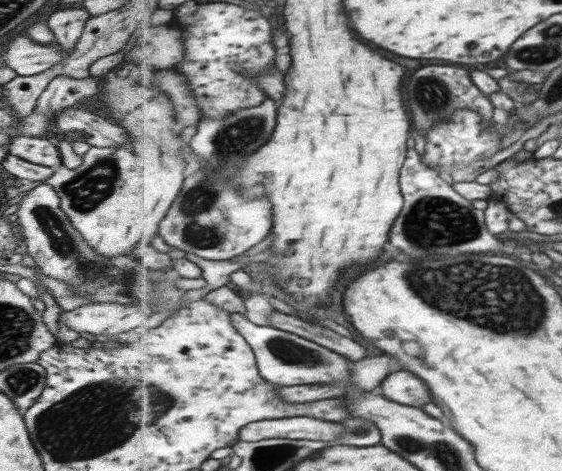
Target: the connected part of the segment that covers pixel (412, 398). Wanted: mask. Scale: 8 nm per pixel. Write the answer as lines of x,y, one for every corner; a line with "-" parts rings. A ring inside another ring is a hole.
409,371
391,373
383,381
383,395
401,405
421,408
431,403
431,391
423,379
413,377

